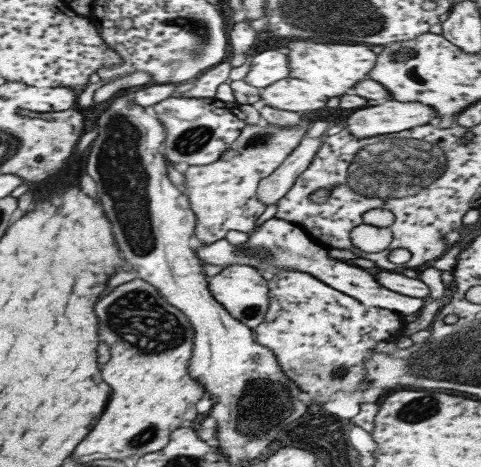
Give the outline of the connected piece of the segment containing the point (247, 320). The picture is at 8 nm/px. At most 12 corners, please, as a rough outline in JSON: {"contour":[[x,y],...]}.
{"contour":[[241,264],[209,277],[207,289],[236,321],[263,322],[269,287]]}

